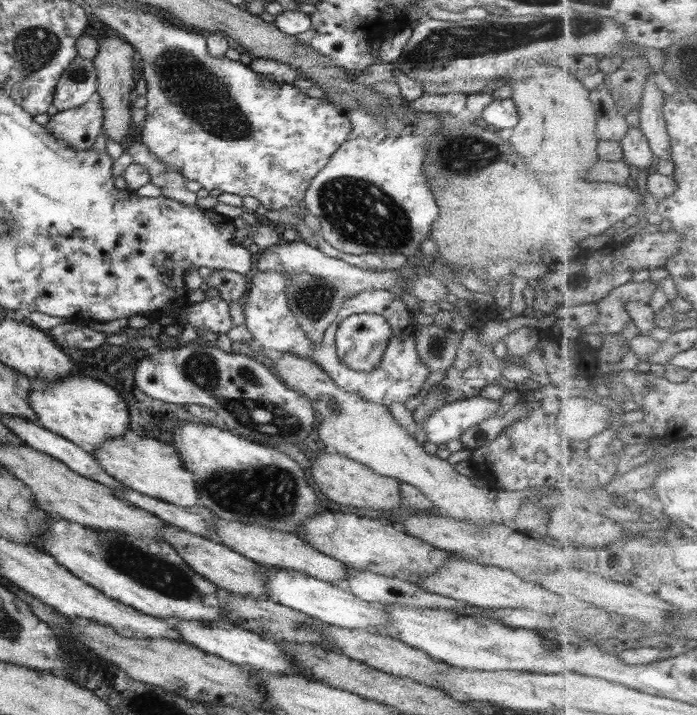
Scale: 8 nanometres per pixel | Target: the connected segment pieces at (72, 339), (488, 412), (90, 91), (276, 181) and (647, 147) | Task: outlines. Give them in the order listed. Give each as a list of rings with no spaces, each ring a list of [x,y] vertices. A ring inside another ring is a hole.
[[[74,320],[50,329],[49,335],[62,348],[82,348],[82,350],[100,348],[109,336],[107,333],[98,332]]]
[[[480,395],[457,402],[444,403],[422,424],[428,441],[435,445],[447,444],[461,438],[462,434],[480,424],[482,420],[495,416],[499,400],[492,401]]]
[[[78,55],[64,69],[51,103],[61,111],[88,102],[98,87],[96,72],[92,59]]]
[[[107,1],[107,4],[91,7],[92,17],[102,21],[104,26],[108,26],[135,48],[135,52],[140,54],[140,60],[143,65],[139,68],[139,75],[147,82],[146,100],[144,107],[146,110],[146,119],[142,122],[142,133],[140,140],[150,149],[150,152],[156,156],[156,160],[164,162],[166,166],[174,166],[173,170],[182,174],[187,181],[196,180],[198,184],[202,184],[204,190],[220,190],[228,194],[237,194],[238,196],[254,196],[260,201],[267,210],[282,210],[286,206],[298,205],[304,206],[304,193],[310,185],[310,180],[318,175],[320,170],[328,164],[329,158],[340,148],[342,143],[346,142],[352,124],[350,118],[342,110],[335,108],[334,104],[326,99],[311,98],[306,95],[304,90],[297,88],[293,83],[277,82],[269,80],[266,75],[254,72],[249,65],[241,61],[230,60],[227,57],[214,57],[208,53],[208,47],[203,33],[190,32],[186,28],[178,28],[176,24],[170,24],[162,16],[152,14],[150,11],[142,11],[136,8],[128,8],[128,6],[116,5]]]
[[[641,125],[631,127],[630,133],[622,141],[626,153],[625,160],[628,163],[637,166],[640,170],[647,170],[649,174],[654,171],[658,158],[652,149],[650,137],[644,133]]]

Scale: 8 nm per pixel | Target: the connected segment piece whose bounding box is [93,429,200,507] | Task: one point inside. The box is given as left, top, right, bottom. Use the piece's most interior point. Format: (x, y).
(153, 468)

